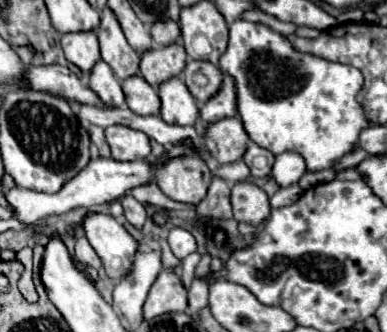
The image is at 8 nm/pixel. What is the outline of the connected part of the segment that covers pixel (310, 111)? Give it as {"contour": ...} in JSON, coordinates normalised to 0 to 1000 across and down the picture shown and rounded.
{"contour":[[[628,57],[602,63],[592,75],[587,154],[566,178],[561,202],[571,220],[602,226],[602,244],[612,250],[612,340],[643,419],[669,443],[695,449],[705,467],[767,455],[788,479],[798,521],[850,509],[860,485],[922,449],[928,401],[959,377],[943,346],[943,322],[933,322],[922,298],[943,250],[933,214],[907,196],[819,178],[819,166],[778,166],[778,154],[747,142],[747,117],[731,99],[680,69],[649,69]]]}

